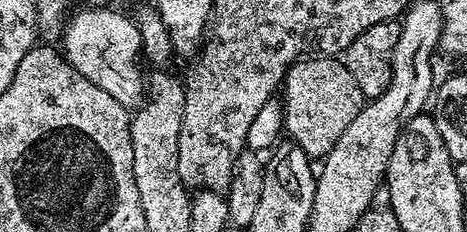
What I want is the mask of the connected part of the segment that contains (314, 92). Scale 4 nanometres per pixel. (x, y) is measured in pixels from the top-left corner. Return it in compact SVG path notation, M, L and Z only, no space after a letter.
M307 57L287 68L287 78L281 84L281 106L283 108L283 130L290 142L296 143L312 160L322 160L341 141L341 133L349 129L353 117L363 108L365 102L353 73L349 73L346 62L335 57Z

